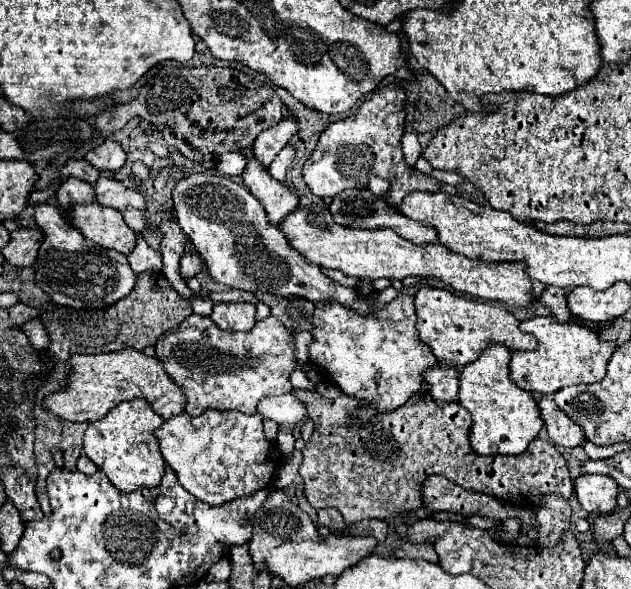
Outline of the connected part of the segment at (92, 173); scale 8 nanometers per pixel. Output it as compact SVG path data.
M69 160L69 164L65 164L65 168L61 170L61 176L63 178L69 178L69 176L77 176L89 184L93 184L101 174L107 174L109 178L113 178L113 172L101 172L97 168L93 168L87 160Z

